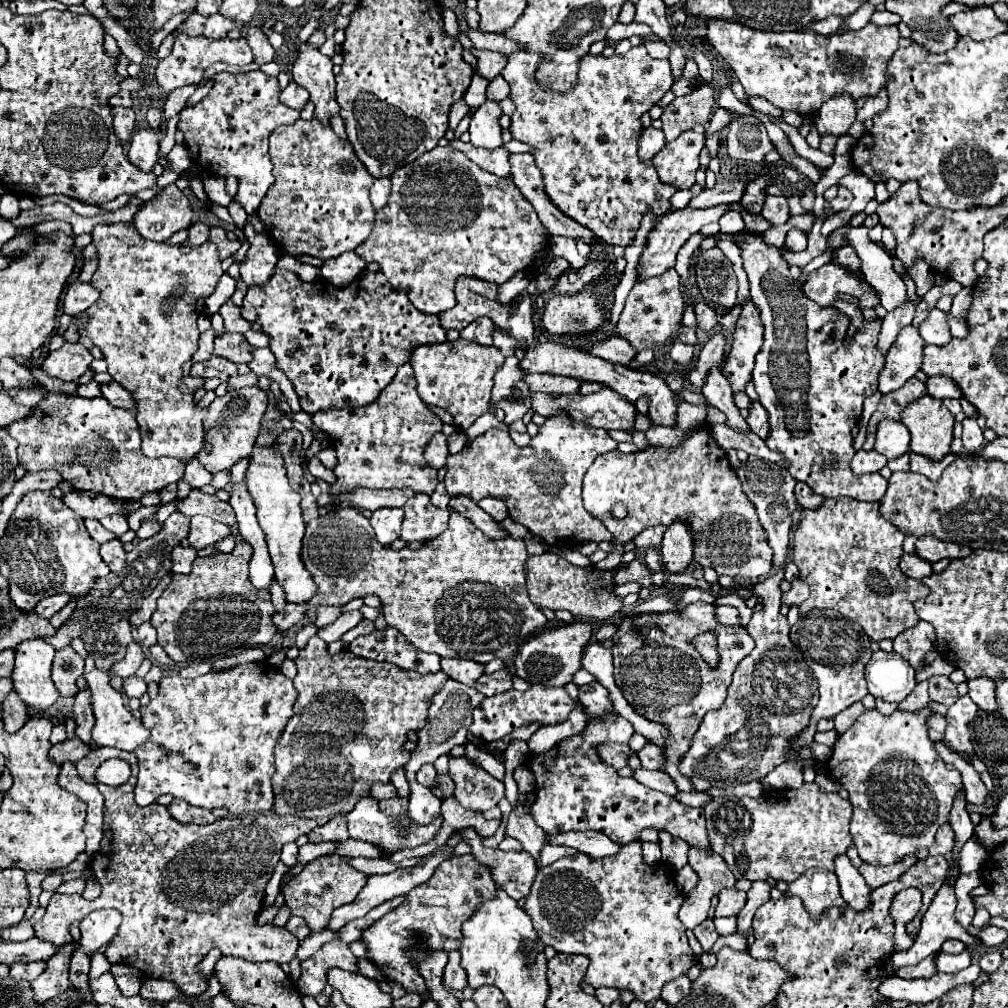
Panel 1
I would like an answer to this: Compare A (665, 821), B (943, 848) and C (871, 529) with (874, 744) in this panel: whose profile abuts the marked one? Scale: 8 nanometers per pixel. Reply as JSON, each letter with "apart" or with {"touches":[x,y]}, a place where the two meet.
{"A":"apart","B":{"touches":[935,835]},"C":"apart"}

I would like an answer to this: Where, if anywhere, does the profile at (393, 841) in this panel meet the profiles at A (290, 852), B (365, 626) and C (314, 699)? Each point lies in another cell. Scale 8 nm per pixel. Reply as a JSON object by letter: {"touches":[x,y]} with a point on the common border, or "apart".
{"A":"apart","B":"apart","C":{"touches":[357,802]}}

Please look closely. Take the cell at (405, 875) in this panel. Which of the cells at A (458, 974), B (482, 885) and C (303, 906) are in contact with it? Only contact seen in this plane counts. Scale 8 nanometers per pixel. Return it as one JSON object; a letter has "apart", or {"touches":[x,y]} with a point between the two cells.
{"A":"apart","B":{"touches":[429,878]},"C":{"touches":[346,904]}}

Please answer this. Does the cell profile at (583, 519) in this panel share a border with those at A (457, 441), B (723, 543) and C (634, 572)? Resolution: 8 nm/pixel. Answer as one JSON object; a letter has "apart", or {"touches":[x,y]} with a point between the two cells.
{"A":{"touches":[459,451]},"B":{"touches":[582,497]},"C":"apart"}

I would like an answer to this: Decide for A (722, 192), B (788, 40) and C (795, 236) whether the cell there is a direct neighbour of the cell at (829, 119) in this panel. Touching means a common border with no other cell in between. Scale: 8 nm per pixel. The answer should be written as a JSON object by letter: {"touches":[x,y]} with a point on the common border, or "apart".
{"A":"apart","B":{"touches":[834,97]},"C":"apart"}

